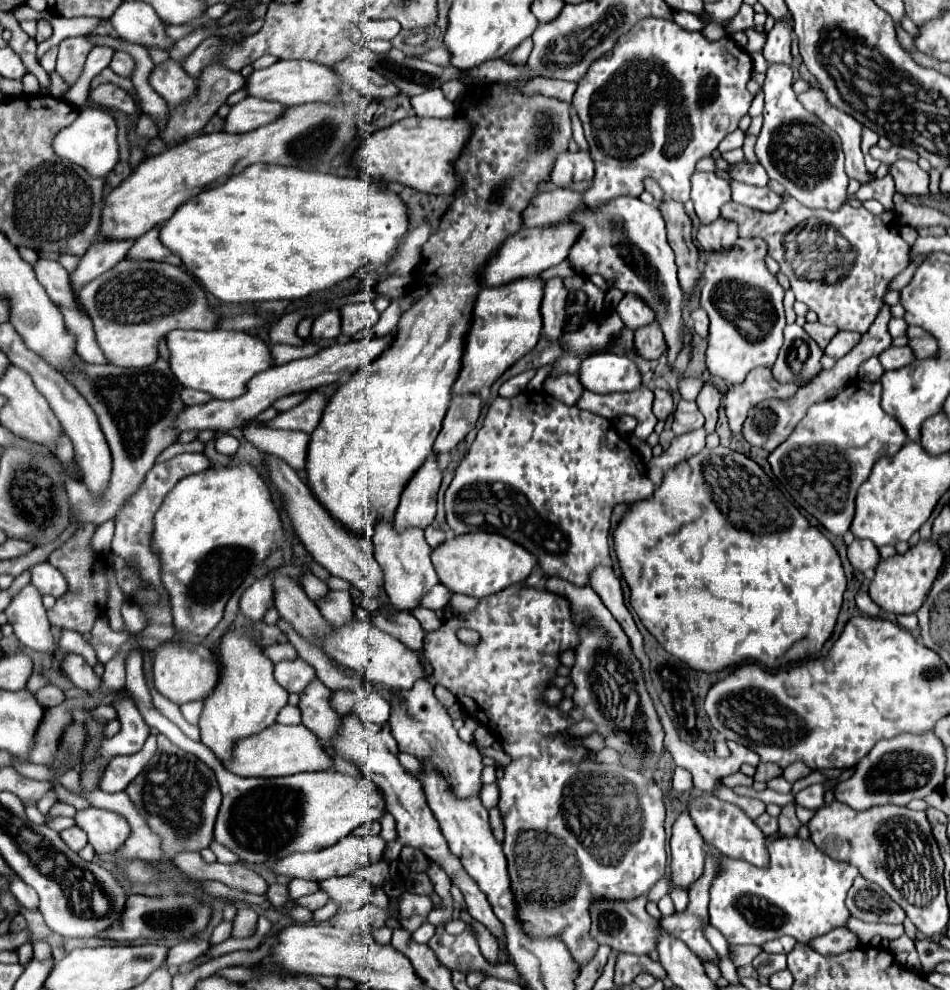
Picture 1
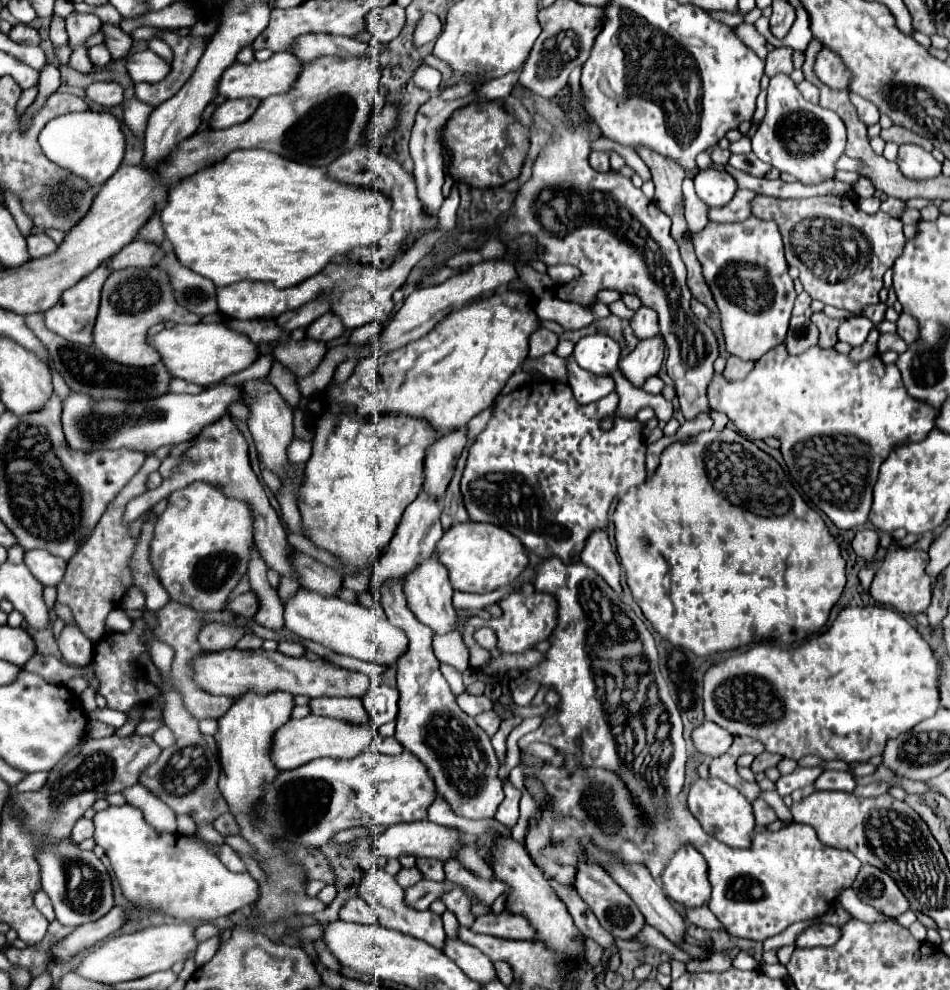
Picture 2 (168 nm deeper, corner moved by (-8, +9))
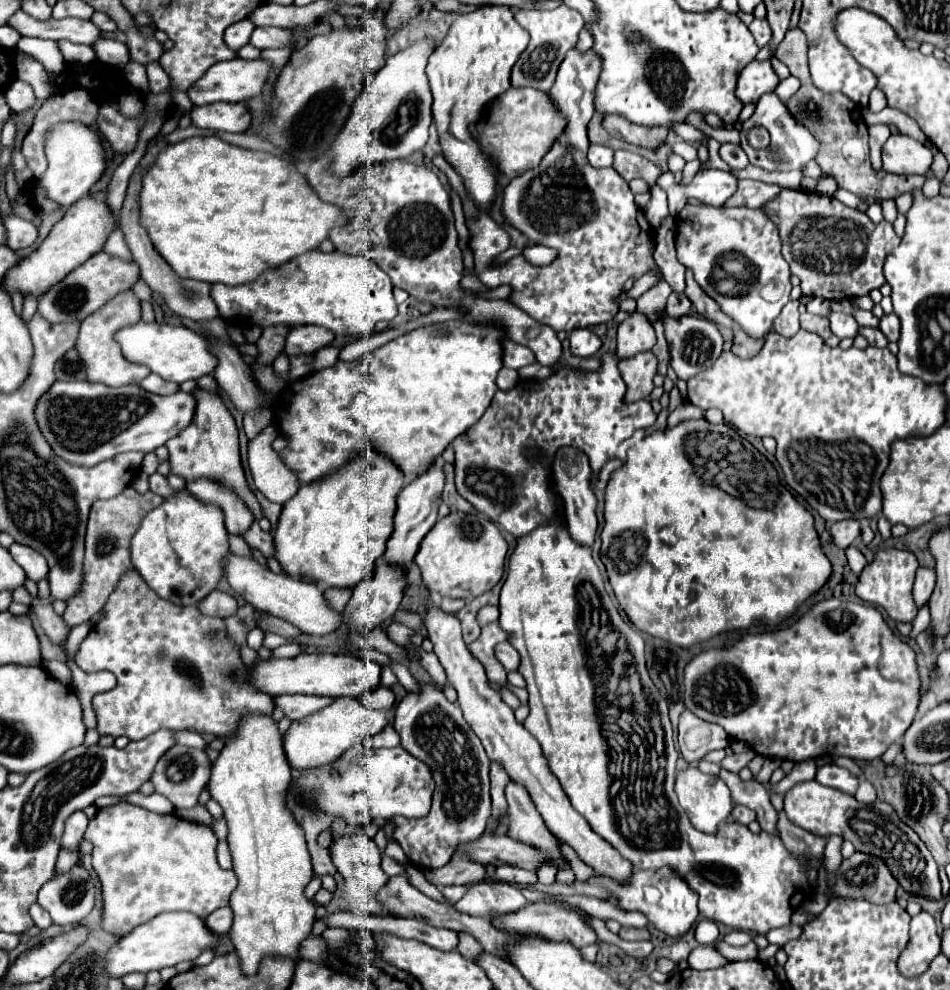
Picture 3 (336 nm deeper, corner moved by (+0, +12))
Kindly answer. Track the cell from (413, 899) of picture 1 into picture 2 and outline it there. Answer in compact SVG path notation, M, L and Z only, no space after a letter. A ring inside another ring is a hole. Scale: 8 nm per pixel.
M455 888L453 892L445 892L439 900L443 900L449 910L453 910L453 914L457 916L457 920L459 920L463 926L473 924L473 914L469 912L471 900L469 900L469 896L467 896L461 888Z

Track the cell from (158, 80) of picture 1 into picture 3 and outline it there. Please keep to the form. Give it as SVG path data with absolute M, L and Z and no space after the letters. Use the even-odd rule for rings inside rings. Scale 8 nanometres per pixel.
M99 37L91 47L93 47L97 59L99 59L103 65L125 67L125 65L129 63L129 51L127 51L125 43L121 43L121 41L113 41L113 39Z

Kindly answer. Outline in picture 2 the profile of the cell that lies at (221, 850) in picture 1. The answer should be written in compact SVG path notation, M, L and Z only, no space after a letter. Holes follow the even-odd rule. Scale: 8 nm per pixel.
M231 812L221 814L221 816L213 822L213 826L215 826L215 830L217 830L217 832L221 832L223 836L239 834L239 826L237 826L237 822L235 822L235 818L233 818L233 814L231 814Z

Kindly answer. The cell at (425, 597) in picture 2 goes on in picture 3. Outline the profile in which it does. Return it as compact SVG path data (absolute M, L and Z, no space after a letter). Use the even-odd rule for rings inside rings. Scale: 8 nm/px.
M427 603L423 623L429 631L431 643L435 645L433 651L447 673L447 683L457 691L457 705L461 707L465 721L469 721L469 727L481 739L489 759L499 761L513 781L521 781L521 785L527 785L529 795L533 797L533 803L537 805L547 829L553 831L555 837L569 843L595 873L611 875L619 881L621 877L629 877L633 873L633 869L629 869L629 861L621 861L621 857L617 857L617 851L607 841L601 841L601 837L597 837L593 829L589 829L589 823L573 809L573 805L569 805L569 799L565 797L565 791L561 789L559 781L547 773L545 757L541 753L537 739L515 719L511 707L503 703L501 693L495 687L491 687L483 665L467 651L461 639L459 619L455 615L441 611L435 603Z

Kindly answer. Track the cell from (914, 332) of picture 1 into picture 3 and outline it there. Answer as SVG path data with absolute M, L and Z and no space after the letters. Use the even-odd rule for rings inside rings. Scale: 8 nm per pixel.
M895 313L891 315L883 315L881 321L879 321L879 329L883 331L883 335L889 339L889 341L899 341L899 317Z

